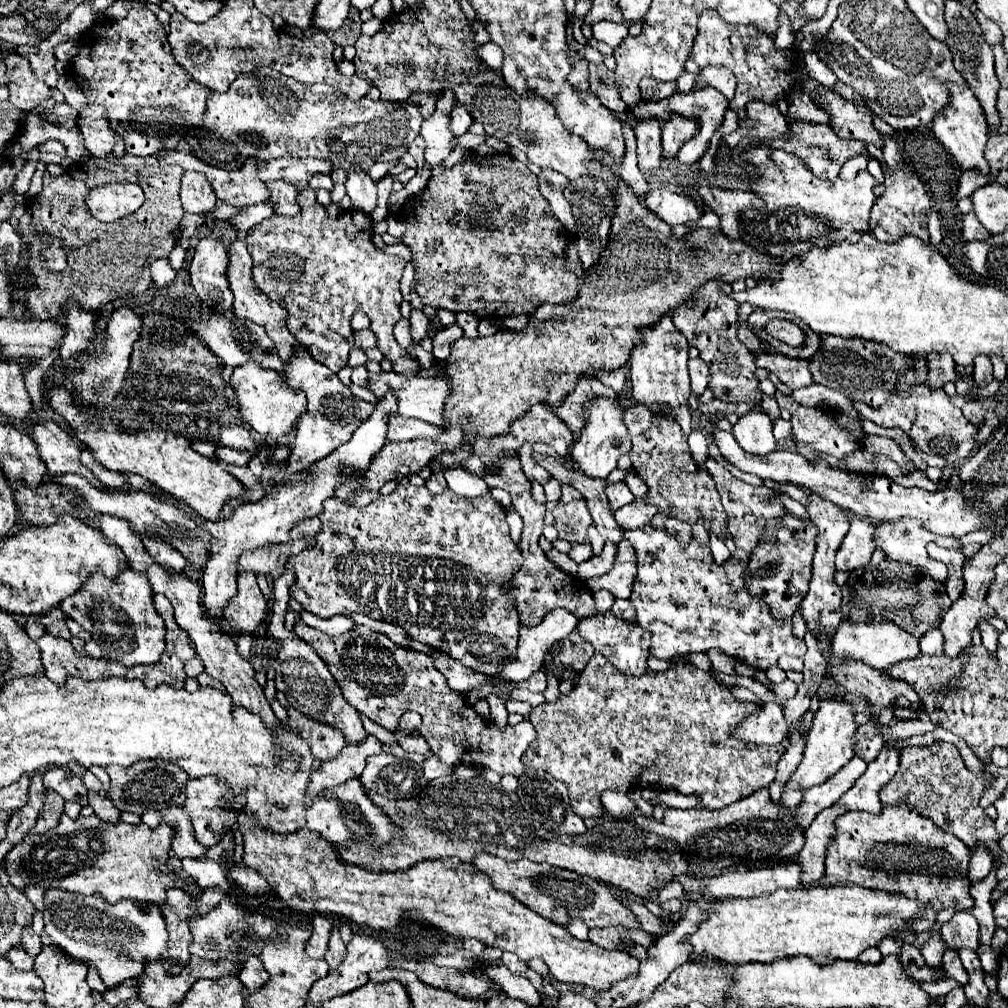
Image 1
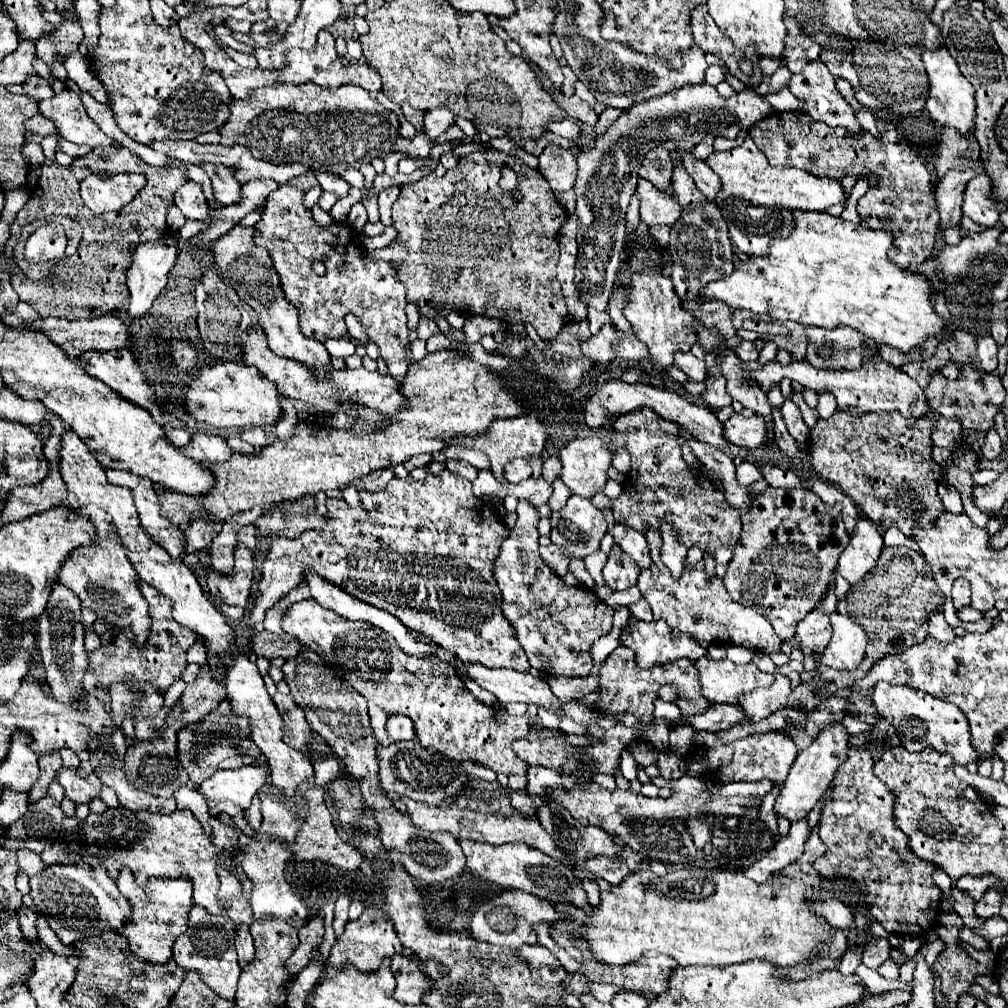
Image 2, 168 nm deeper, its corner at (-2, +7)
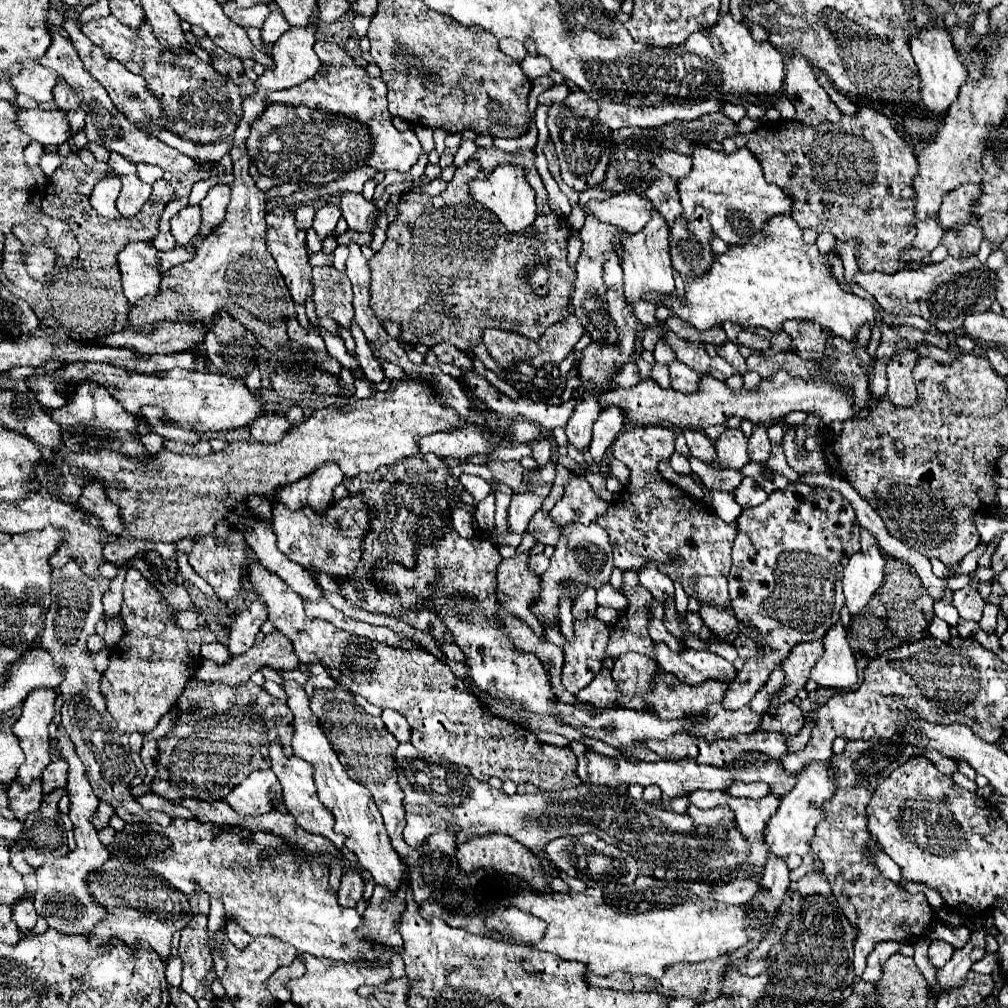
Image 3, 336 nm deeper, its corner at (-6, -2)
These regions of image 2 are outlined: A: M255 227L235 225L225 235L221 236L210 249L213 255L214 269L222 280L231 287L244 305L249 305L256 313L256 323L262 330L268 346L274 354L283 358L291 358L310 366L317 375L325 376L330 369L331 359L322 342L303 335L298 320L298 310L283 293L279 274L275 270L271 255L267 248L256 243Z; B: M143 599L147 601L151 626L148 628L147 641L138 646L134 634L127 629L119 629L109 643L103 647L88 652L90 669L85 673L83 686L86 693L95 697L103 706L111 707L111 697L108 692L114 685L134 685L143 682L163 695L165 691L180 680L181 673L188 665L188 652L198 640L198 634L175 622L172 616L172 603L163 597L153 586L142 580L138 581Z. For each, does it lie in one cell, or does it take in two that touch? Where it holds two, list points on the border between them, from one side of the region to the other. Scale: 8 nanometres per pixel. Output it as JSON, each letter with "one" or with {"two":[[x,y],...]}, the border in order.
{"A":"one","B":"one"}

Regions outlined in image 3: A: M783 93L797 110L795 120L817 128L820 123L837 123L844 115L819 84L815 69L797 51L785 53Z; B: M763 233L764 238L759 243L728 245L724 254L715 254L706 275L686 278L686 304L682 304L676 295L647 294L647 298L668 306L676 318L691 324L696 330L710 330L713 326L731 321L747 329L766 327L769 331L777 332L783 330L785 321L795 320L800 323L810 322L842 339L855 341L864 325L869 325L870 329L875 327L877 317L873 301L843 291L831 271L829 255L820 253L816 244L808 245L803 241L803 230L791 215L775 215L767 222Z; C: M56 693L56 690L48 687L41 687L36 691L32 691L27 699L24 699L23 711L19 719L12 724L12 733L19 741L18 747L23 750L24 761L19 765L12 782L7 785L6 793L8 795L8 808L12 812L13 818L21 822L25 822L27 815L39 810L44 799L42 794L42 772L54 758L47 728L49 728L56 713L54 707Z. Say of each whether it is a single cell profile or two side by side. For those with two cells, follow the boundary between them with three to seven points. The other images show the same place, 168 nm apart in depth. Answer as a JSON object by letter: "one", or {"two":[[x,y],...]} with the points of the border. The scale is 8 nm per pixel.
{"A":"one","B":"one","C":{"two":[[41,778],[35,778],[27,787],[22,787],[17,782],[12,782]]}}

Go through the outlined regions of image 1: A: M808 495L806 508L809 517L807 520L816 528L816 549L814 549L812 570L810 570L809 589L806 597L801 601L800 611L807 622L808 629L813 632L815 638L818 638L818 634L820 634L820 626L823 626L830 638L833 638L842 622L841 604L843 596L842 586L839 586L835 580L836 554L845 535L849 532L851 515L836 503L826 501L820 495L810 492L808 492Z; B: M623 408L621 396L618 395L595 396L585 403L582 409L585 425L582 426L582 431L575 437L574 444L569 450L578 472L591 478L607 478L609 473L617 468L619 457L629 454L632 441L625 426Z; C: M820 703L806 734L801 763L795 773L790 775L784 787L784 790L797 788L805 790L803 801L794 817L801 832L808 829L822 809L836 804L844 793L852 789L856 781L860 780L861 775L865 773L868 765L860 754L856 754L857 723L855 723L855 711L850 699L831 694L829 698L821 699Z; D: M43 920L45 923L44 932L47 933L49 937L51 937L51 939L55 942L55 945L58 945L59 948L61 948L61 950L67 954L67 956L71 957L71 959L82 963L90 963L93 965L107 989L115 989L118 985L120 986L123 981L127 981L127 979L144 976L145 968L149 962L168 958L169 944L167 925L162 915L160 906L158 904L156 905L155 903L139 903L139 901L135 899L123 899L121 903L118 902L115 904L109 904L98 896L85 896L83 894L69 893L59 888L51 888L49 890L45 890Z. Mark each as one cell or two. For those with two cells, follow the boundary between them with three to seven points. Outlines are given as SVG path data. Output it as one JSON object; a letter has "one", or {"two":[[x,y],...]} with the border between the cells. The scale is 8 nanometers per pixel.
{"A":"one","B":"one","C":{"two":[[856,755],[822,783],[809,786],[805,790]]},"D":"one"}

